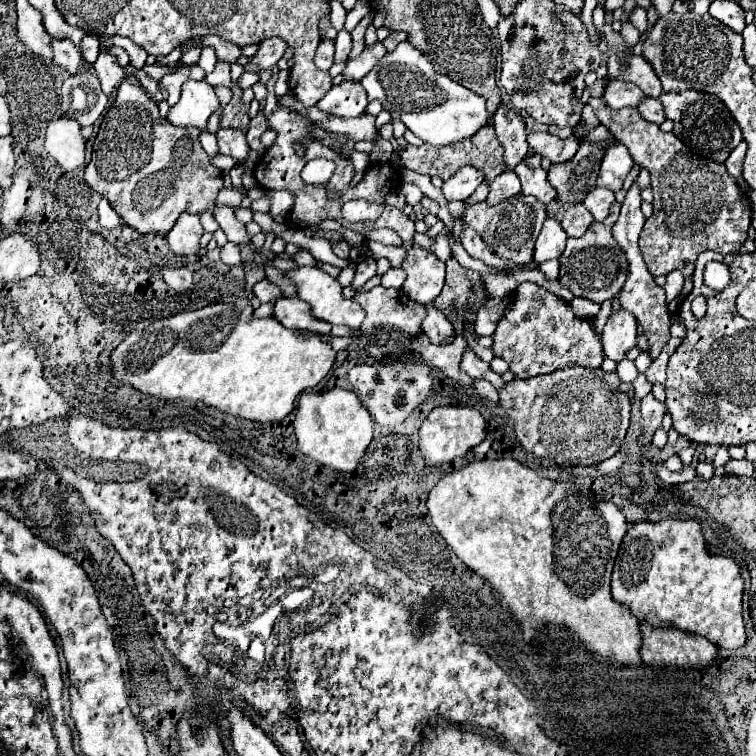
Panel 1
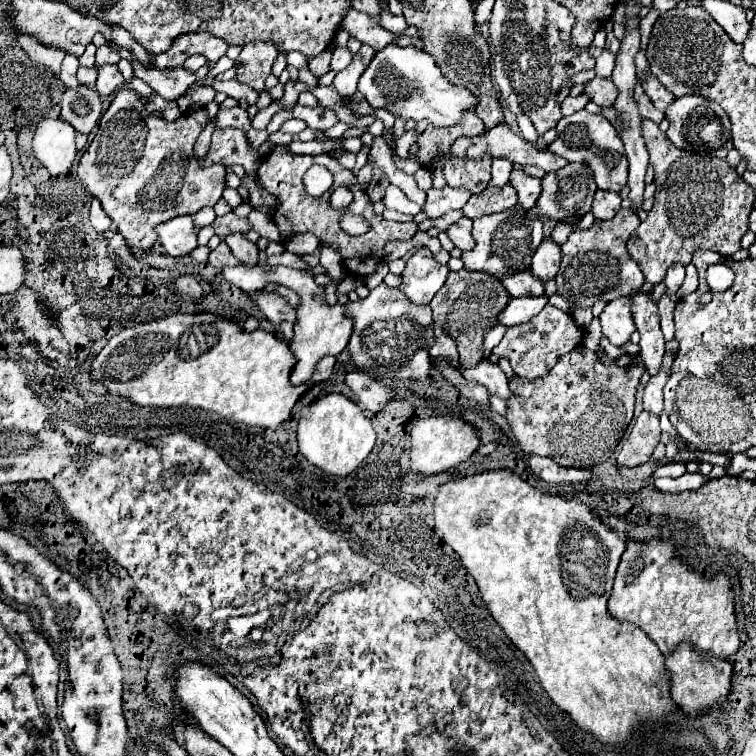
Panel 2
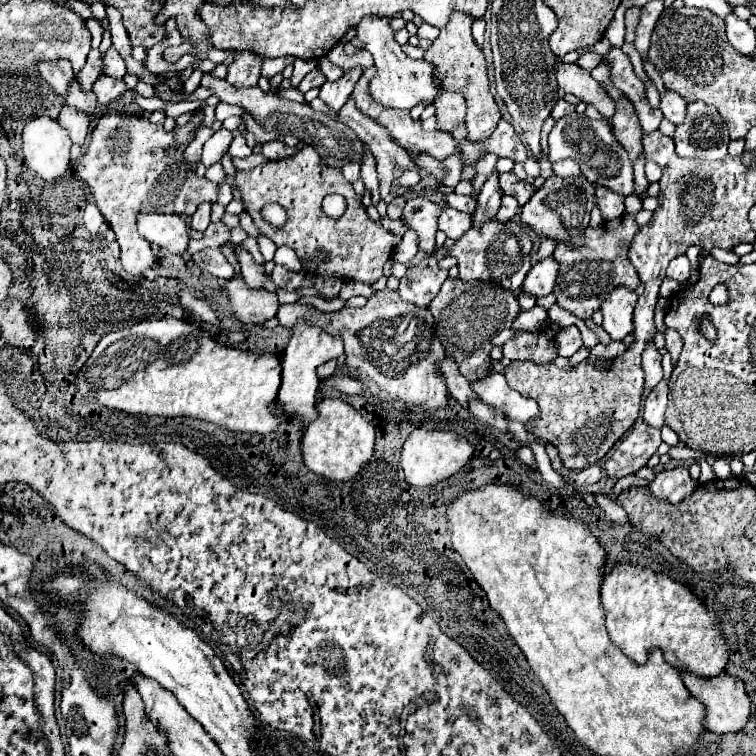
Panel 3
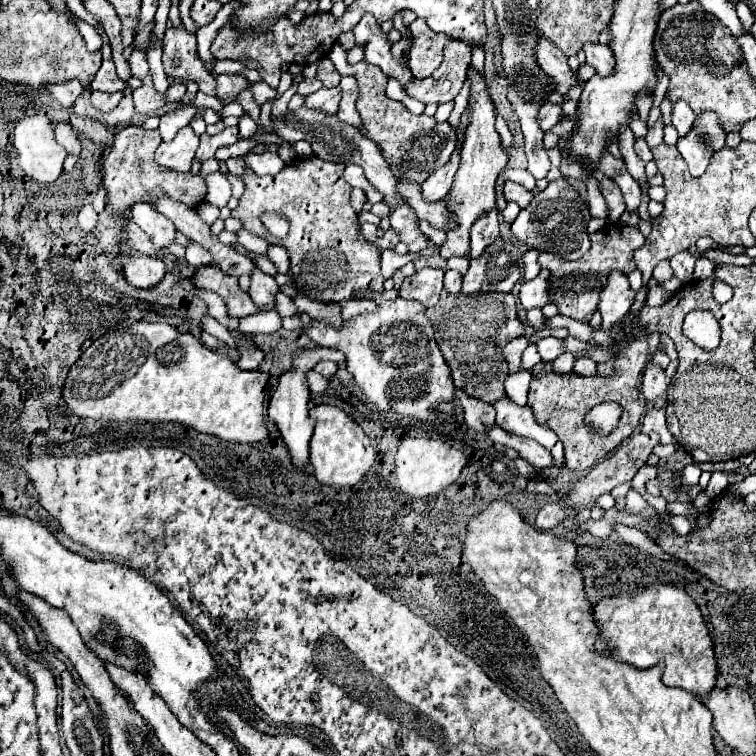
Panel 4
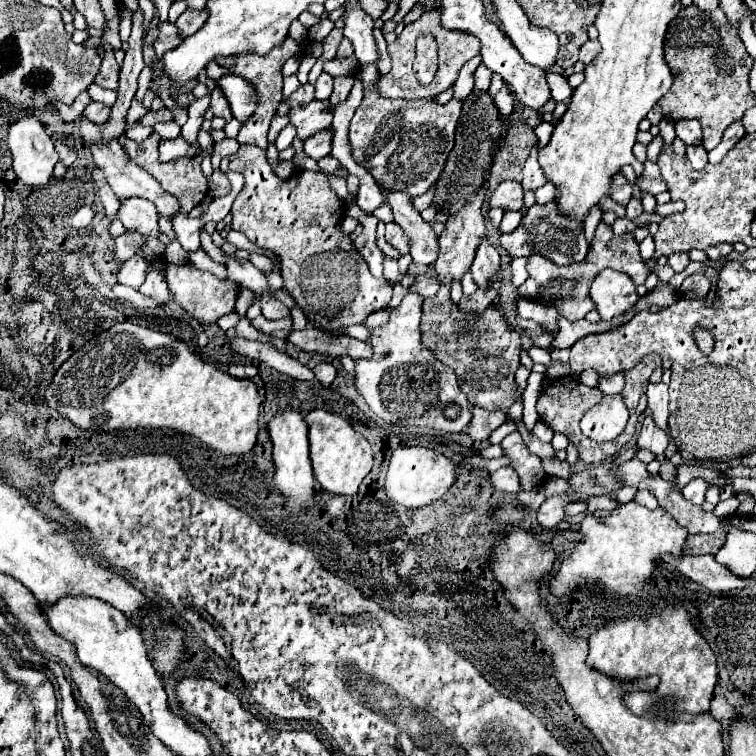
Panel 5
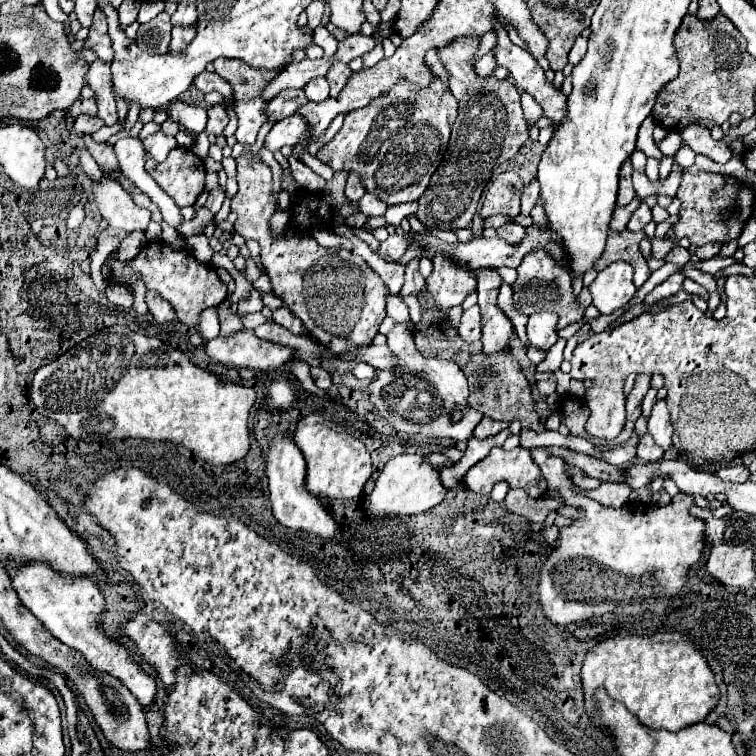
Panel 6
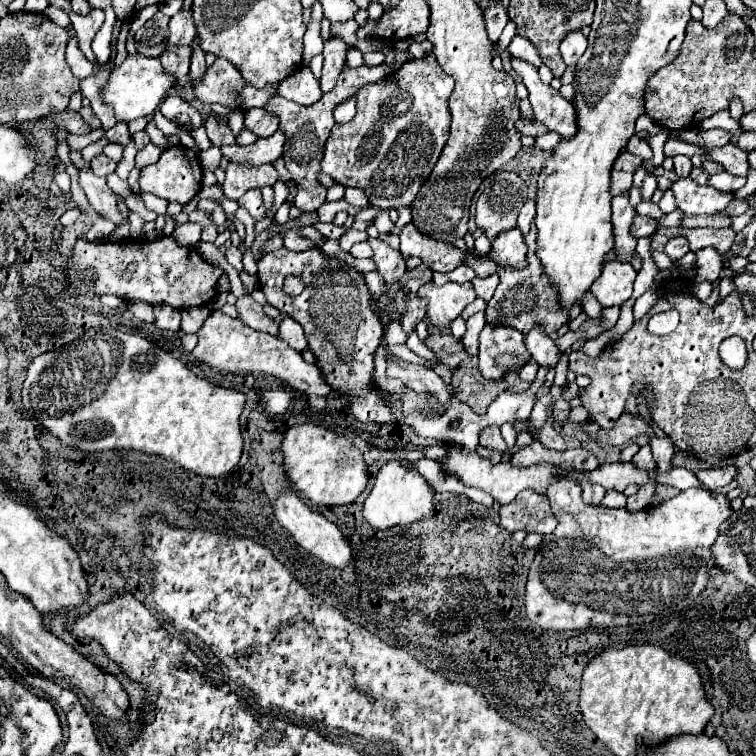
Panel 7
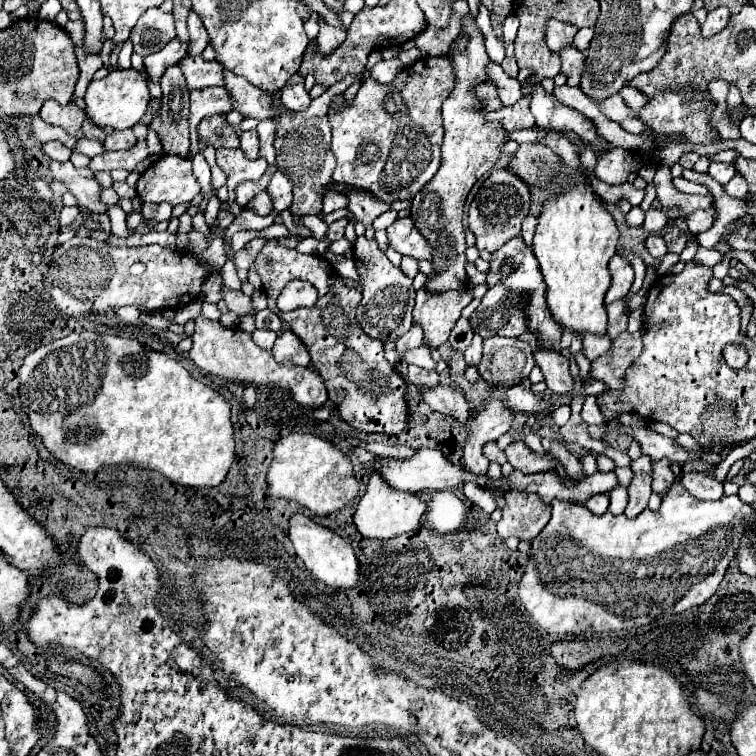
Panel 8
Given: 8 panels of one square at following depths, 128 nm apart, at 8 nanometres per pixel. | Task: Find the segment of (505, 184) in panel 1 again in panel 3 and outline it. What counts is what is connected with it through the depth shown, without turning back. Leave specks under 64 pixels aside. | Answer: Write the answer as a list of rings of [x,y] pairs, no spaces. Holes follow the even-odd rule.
[[[450,194],[446,196],[448,204],[460,212],[472,212],[472,198],[470,196],[464,196],[464,194]],[[502,196],[502,206],[498,210],[498,222],[508,222],[510,218],[514,218],[518,212],[518,202],[512,196]]]

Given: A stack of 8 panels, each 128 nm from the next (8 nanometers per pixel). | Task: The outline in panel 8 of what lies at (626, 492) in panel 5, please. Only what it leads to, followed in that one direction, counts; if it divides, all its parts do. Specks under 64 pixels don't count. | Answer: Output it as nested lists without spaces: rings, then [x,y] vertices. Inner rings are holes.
[[[616,486],[612,492],[610,492],[610,512],[612,514],[622,514],[624,508],[626,508],[626,502],[628,502],[628,494],[626,494],[626,488],[624,486]]]

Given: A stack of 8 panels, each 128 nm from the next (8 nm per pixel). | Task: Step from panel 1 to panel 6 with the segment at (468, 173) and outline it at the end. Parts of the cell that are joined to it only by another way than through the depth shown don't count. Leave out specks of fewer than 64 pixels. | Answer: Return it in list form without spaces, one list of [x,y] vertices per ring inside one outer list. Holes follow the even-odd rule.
[[[390,234],[384,242],[380,242],[378,254],[380,254],[382,258],[388,258],[388,260],[396,262],[398,258],[404,256],[406,248],[408,248],[408,240],[406,240],[404,236],[400,236],[400,234]]]

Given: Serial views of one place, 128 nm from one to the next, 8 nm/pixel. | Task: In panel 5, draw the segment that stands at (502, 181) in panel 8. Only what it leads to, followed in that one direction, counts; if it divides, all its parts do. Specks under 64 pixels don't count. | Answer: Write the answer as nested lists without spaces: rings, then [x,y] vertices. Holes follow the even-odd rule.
[[[504,180],[492,194],[490,194],[490,208],[502,210],[520,210],[522,208],[522,186],[516,180]]]

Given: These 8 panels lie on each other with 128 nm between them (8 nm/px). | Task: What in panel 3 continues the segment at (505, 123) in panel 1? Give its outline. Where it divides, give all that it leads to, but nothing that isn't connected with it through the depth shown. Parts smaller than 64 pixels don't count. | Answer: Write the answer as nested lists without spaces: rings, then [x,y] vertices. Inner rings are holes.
[[[498,172],[492,174],[492,178],[488,178],[488,182],[482,186],[480,196],[476,198],[476,210],[472,212],[472,226],[476,230],[480,230],[480,226],[484,226],[486,222],[494,220],[500,208],[500,192],[498,192]]]

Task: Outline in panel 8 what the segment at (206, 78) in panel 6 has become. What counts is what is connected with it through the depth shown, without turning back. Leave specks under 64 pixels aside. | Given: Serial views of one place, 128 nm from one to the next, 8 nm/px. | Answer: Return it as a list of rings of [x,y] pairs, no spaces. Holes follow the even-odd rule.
[[[194,10],[188,16],[188,30],[190,30],[190,50],[188,50],[188,54],[198,56],[198,54],[202,54],[202,50],[208,44],[208,32],[206,32],[200,16]]]

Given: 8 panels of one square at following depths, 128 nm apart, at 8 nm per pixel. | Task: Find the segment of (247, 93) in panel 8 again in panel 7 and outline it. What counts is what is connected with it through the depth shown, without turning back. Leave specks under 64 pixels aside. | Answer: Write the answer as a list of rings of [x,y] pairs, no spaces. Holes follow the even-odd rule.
[[[344,66],[336,86],[330,92],[326,92],[312,106],[300,106],[296,102],[288,102],[286,98],[280,98],[280,94],[270,96],[270,100],[266,102],[266,106],[264,106],[266,114],[272,114],[272,116],[278,118],[278,130],[282,130],[284,138],[286,138],[282,158],[284,158],[286,170],[292,174],[292,180],[298,184],[298,194],[296,194],[296,200],[294,200],[294,206],[298,210],[316,212],[324,204],[326,188],[318,182],[318,174],[322,172],[320,164],[322,164],[322,158],[324,158],[324,144],[328,140],[328,134],[332,130],[332,122],[334,122],[334,116],[332,116],[334,106],[340,104],[342,100],[354,96],[362,86],[366,86],[370,82],[378,82],[386,74],[388,74],[386,66],[372,66],[372,68],[370,66],[360,66],[360,68]]]

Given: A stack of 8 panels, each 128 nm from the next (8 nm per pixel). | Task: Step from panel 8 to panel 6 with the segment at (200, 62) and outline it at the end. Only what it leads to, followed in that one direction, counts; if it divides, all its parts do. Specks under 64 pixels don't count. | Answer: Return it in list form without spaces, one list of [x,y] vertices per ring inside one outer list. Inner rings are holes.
[[[218,58],[214,62],[214,72],[224,78],[230,86],[232,86],[232,110],[238,116],[238,130],[236,130],[236,140],[240,144],[252,144],[256,140],[256,134],[260,130],[260,126],[264,124],[264,106],[266,102],[262,100],[262,90],[264,86],[276,76],[276,74],[268,74],[268,70],[252,70],[248,66],[244,66],[244,62],[236,62],[236,60],[226,60],[226,58]]]

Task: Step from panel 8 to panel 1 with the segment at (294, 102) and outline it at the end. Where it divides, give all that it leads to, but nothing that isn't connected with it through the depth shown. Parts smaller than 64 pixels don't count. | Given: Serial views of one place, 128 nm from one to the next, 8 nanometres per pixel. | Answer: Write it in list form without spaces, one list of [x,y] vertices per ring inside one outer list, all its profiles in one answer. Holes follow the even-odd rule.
[[[346,30],[338,32],[338,38],[336,38],[336,52],[334,52],[334,62],[340,64],[340,62],[346,62],[348,60],[348,54],[352,50],[352,38]]]

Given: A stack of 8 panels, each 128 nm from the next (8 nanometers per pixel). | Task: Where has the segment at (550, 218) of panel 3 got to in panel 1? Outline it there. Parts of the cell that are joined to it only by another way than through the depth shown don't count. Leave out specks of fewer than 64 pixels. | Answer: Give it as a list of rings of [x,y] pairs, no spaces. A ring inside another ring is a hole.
[[[580,144],[572,160],[550,166],[548,184],[556,190],[556,202],[568,206],[584,202],[588,192],[596,186],[602,154],[604,150],[600,150],[600,146]]]

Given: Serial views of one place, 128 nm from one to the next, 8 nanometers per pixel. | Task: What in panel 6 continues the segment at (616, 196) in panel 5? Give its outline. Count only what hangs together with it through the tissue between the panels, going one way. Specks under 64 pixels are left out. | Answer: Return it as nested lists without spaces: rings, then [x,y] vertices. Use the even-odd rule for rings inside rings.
[[[626,160],[622,164],[622,170],[620,170],[620,186],[618,186],[618,204],[620,206],[626,206],[632,202],[634,198],[634,188],[632,188],[632,164],[630,160]]]

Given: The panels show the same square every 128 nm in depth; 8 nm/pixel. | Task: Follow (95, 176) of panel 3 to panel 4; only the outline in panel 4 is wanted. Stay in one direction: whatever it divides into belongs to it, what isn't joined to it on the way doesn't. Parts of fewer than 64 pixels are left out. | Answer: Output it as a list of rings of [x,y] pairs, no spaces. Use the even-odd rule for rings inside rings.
[[[126,126],[114,136],[114,144],[110,146],[108,156],[104,158],[104,188],[108,194],[108,204],[112,206],[114,214],[120,218],[126,214],[126,210],[140,202],[146,194],[162,196],[168,194],[170,198],[176,198],[178,202],[184,202],[188,208],[196,208],[206,198],[206,184],[202,176],[196,176],[192,172],[180,174],[170,168],[162,168],[154,162],[154,152],[160,146],[160,134],[158,130],[144,130],[140,126]],[[130,258],[122,272],[132,286],[146,290],[162,282],[166,274],[166,264],[158,258]]]

